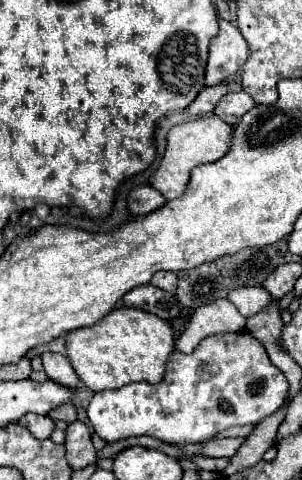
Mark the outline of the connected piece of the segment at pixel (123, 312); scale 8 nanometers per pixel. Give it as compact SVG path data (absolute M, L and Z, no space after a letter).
M116 307L92 327L80 327L66 333L66 353L76 375L90 391L116 389L134 381L158 383L164 363L174 349L174 333L170 323L136 307Z

